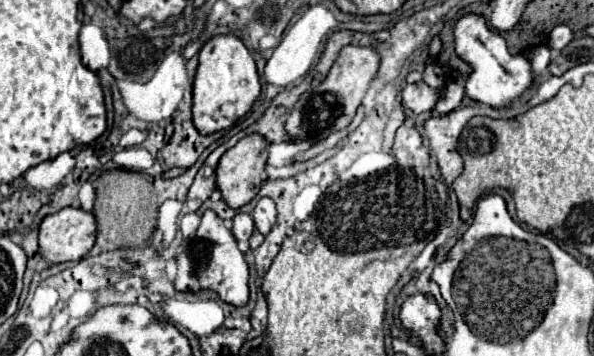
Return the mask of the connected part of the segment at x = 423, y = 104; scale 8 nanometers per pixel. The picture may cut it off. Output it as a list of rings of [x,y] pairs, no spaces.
[[[424,81],[406,85],[402,91],[402,107],[410,109],[414,115],[420,115],[424,111],[432,111],[434,103],[438,101],[438,97],[444,93],[444,89],[434,91],[432,87],[428,87]]]

